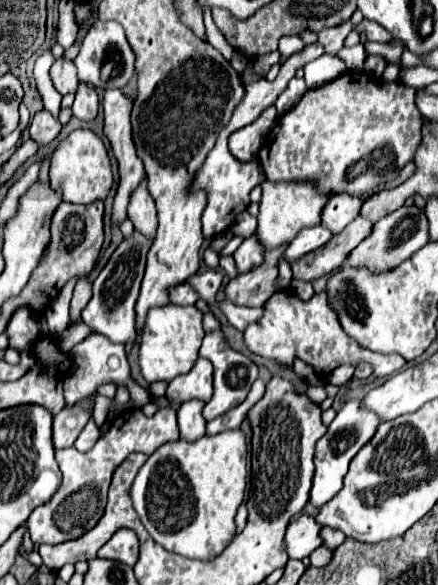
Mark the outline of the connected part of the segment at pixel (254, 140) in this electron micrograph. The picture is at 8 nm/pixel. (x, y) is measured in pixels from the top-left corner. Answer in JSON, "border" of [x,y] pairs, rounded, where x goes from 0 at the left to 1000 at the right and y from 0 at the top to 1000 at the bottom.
{"border":[[[614,181],[578,212],[532,226],[523,232],[523,256],[537,270],[568,277],[587,267],[587,260],[596,256],[605,232],[623,222],[623,215],[632,212],[632,188],[628,181]]]}

